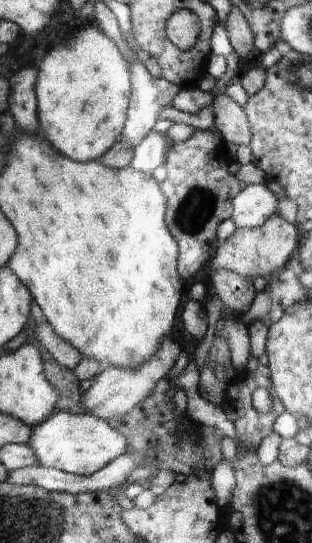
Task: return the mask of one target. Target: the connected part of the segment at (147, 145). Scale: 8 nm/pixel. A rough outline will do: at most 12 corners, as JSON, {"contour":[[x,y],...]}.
{"contour":[[150,132],[133,148],[131,168],[152,174],[166,159],[166,133]]}

